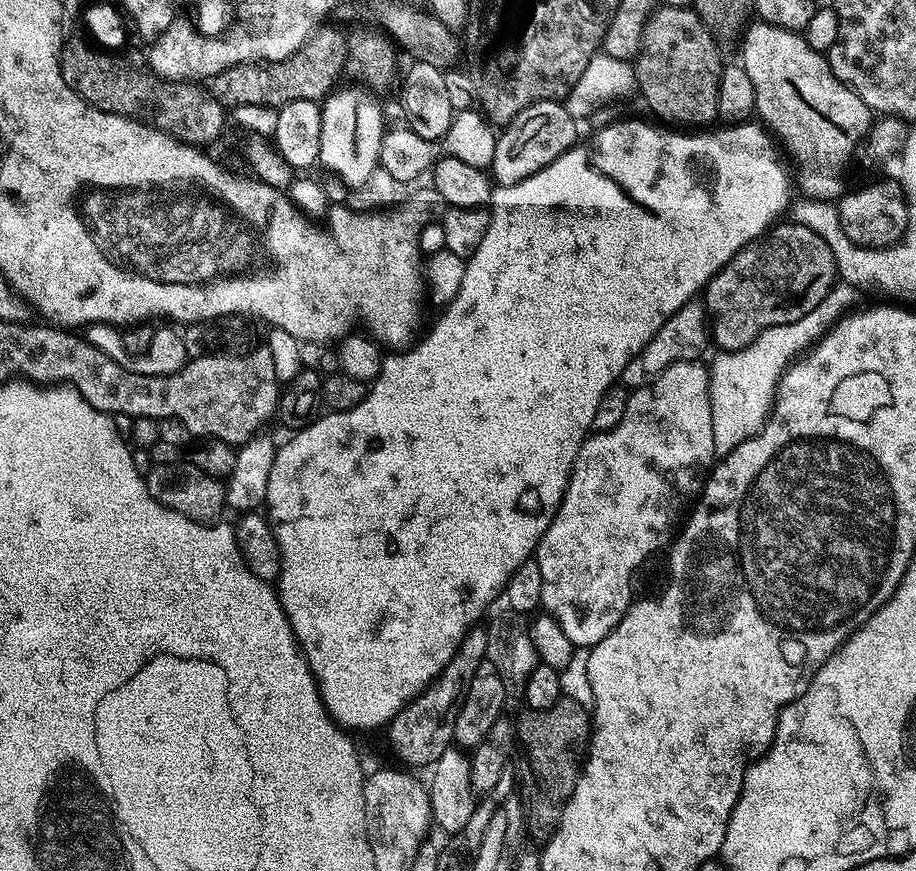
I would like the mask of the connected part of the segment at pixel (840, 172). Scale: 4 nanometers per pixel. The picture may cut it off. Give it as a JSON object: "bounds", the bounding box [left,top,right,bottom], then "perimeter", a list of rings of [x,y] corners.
{"bounds":[738,22,874,201],"perimeter":[[[765,22],[755,23],[749,23],[743,29],[744,45],[741,46],[738,56],[739,63],[743,64],[746,74],[750,74],[750,82],[754,82],[755,115],[779,140],[783,149],[792,154],[796,162],[794,174],[798,179],[799,191],[801,188],[804,191],[801,193],[813,200],[835,201],[845,193],[844,167],[847,166],[848,159],[855,152],[856,146],[859,142],[861,145],[865,139],[868,129],[872,126],[874,113],[866,106],[866,102],[862,102],[862,98],[858,98],[858,94],[854,94],[833,74],[827,55],[812,50],[801,33],[791,32]]]}

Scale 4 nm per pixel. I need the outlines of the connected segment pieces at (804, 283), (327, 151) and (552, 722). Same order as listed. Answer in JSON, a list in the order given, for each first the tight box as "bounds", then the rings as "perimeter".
[{"bounds":[702,223,837,352],"perimeter":[[[784,223],[740,252],[702,293],[705,309],[720,308],[710,332],[714,344],[724,352],[750,346],[770,326],[798,322],[800,303],[808,306],[822,302],[837,283],[836,263],[824,239],[804,224]]]},{"bounds":[318,88,386,189],"perimeter":[[[341,88],[328,92],[320,104],[322,130],[318,142],[319,167],[333,172],[349,189],[367,185],[378,172],[380,147],[386,131],[380,104],[364,88]]]},{"bounds":[514,698,592,842],"perimeter":[[[567,698],[557,700],[549,709],[528,710],[525,713],[514,724],[519,747],[520,744],[524,747],[524,756],[528,759],[524,773],[521,771],[518,776],[518,796],[524,805],[527,835],[546,842],[556,833],[562,810],[574,794],[574,786],[586,759],[592,722],[589,709]]]}]

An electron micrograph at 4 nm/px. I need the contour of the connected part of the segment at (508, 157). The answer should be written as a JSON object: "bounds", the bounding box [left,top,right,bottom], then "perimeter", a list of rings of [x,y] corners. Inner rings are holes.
{"bounds":[490,100,578,185],"perimeter":[[[559,100],[534,102],[517,114],[497,135],[490,175],[497,185],[517,184],[550,166],[577,143],[578,121],[564,109]]]}

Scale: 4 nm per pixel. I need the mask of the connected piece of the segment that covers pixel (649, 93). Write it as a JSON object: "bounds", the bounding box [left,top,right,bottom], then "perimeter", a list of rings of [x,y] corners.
{"bounds":[634,7,720,130],"perimeter":[[[657,7],[644,23],[644,35],[640,37],[640,50],[634,60],[636,88],[644,95],[648,108],[661,121],[672,126],[683,126],[688,130],[700,130],[717,123],[718,82],[720,81],[720,48],[717,37],[702,22],[702,18],[691,7]]]}

